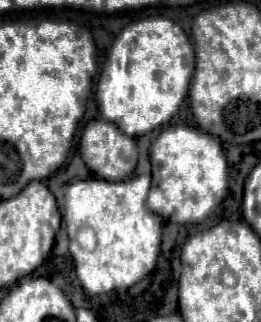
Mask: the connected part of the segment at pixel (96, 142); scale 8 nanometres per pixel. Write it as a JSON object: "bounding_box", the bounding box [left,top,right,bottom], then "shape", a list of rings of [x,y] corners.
{"bounding_box":[79,119,137,181],"shape":[[[95,119],[85,125],[81,139],[79,139],[79,153],[81,153],[81,159],[85,161],[85,165],[89,167],[89,171],[101,179],[107,179],[107,181],[127,179],[137,165],[135,139],[127,137],[115,125],[111,125],[109,121],[103,121],[103,119]]]}

